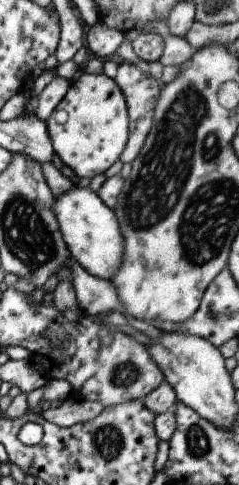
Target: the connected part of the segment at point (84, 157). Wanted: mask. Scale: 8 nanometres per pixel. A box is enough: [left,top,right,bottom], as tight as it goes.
[45,71,130,180]

